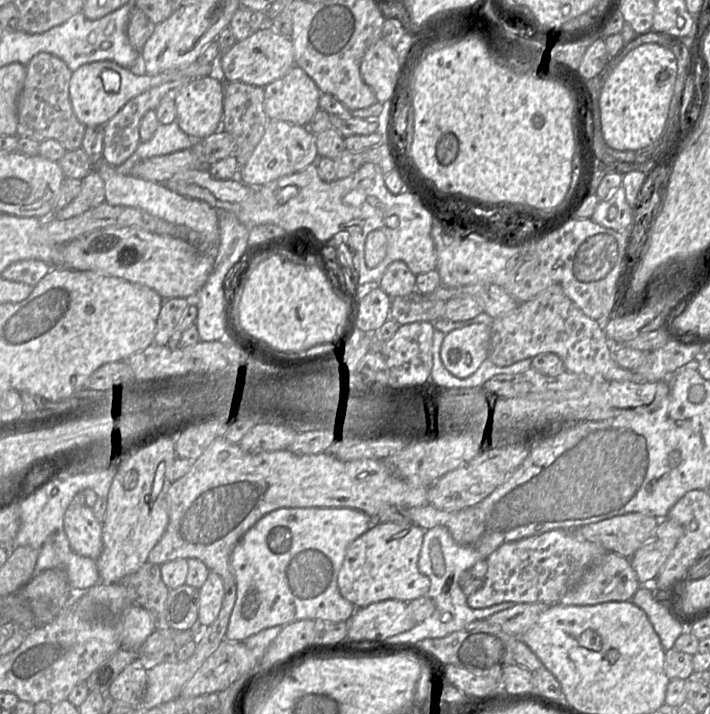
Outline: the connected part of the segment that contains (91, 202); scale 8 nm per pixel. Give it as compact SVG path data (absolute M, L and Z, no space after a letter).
M92 169L82 179L82 190L77 197L64 208L55 210L52 216L60 220L70 219L83 214L89 209L95 208L104 201L104 181L99 173L95 169Z

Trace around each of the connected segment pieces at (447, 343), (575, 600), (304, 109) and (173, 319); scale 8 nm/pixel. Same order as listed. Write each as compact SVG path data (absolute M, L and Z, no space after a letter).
M471 324L445 335L440 358L444 367L458 378L472 375L489 356L491 326Z
M608 552L587 570L579 584L563 596L559 603L562 605L592 606L606 602L630 601L639 588L640 583L631 566L630 558Z
M294 65L283 77L264 87L264 111L269 119L307 126L319 109L321 94L314 80L301 67Z
M171 298L163 301L156 322L154 343L166 346L176 326L193 299Z

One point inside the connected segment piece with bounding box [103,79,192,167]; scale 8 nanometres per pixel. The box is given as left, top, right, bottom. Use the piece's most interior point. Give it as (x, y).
(121, 133)

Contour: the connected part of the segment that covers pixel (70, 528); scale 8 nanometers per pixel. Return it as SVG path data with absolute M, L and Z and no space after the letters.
M71 503L64 514L64 531L72 551L94 560L99 558L103 550L102 523L96 519L92 508Z

